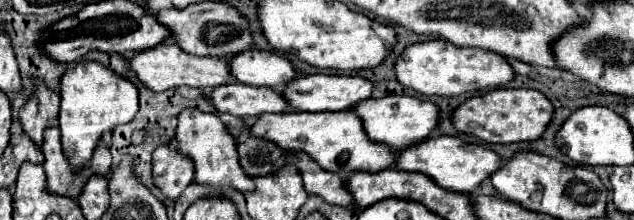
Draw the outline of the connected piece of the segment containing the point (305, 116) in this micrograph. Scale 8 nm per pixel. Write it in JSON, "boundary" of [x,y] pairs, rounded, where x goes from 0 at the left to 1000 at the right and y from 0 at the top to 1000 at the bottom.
{"boundary":[[[550,500],[544,509],[446,509],[446,518],[412,518],[396,582],[396,618],[418,627],[434,645],[446,682],[484,691],[506,764],[547,800],[550,782],[604,782],[607,764],[623,755],[623,691],[607,673],[607,655],[582,645],[569,545]]]}

